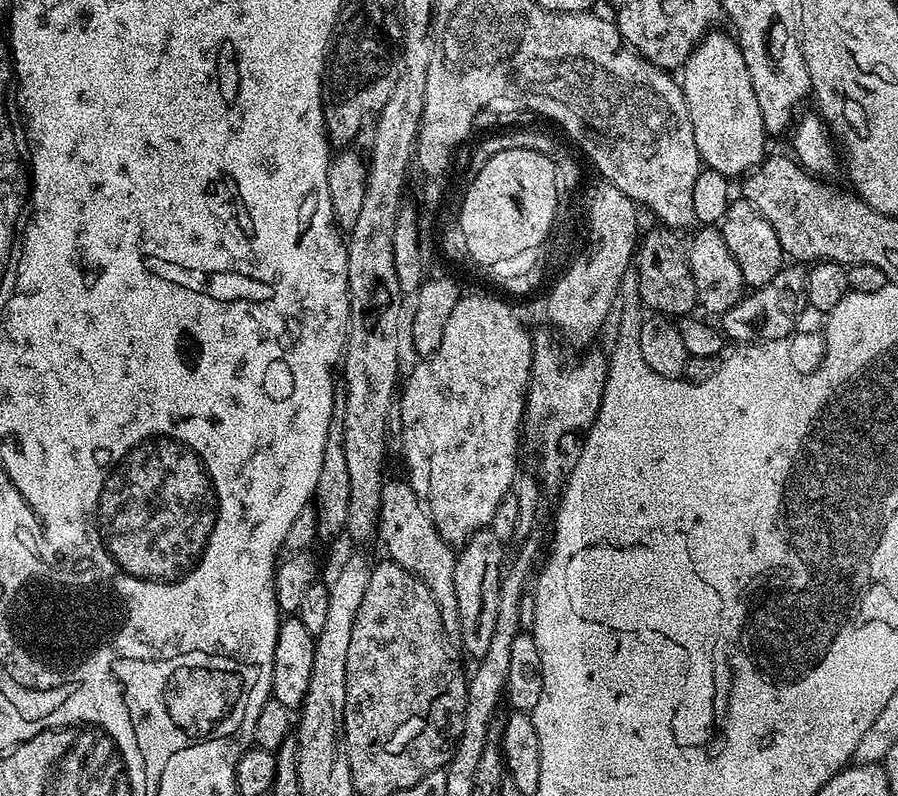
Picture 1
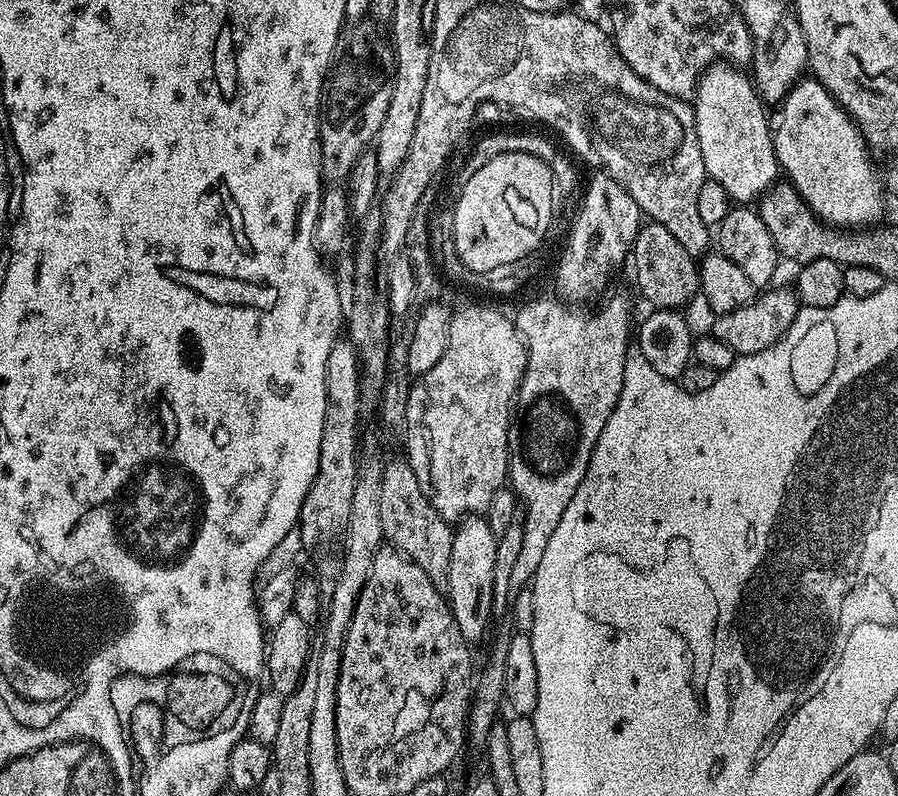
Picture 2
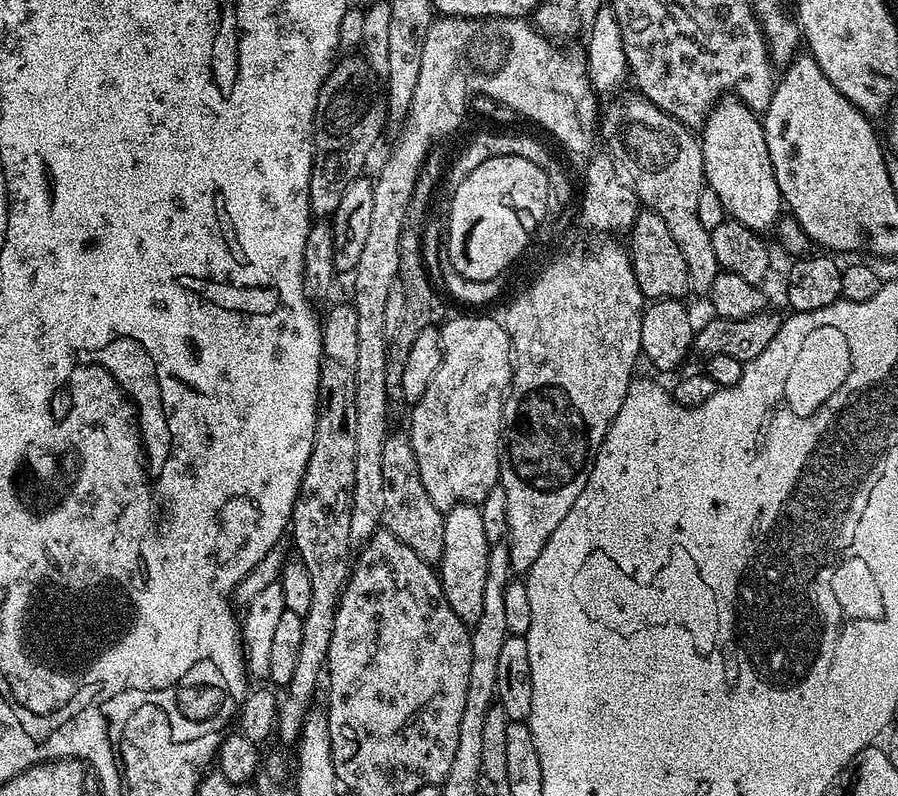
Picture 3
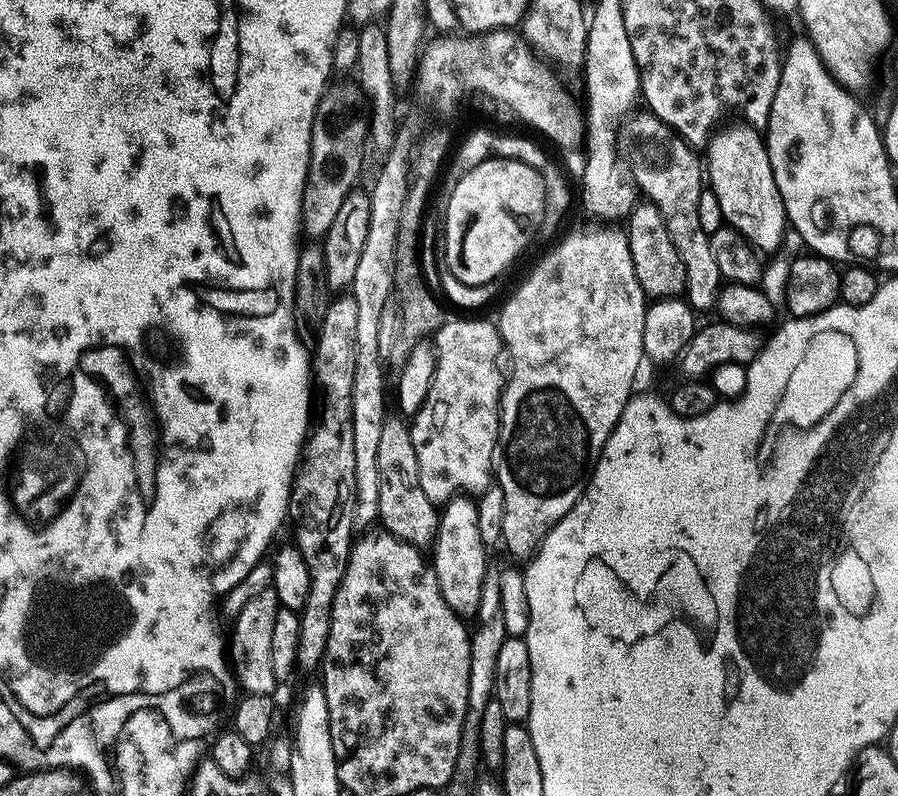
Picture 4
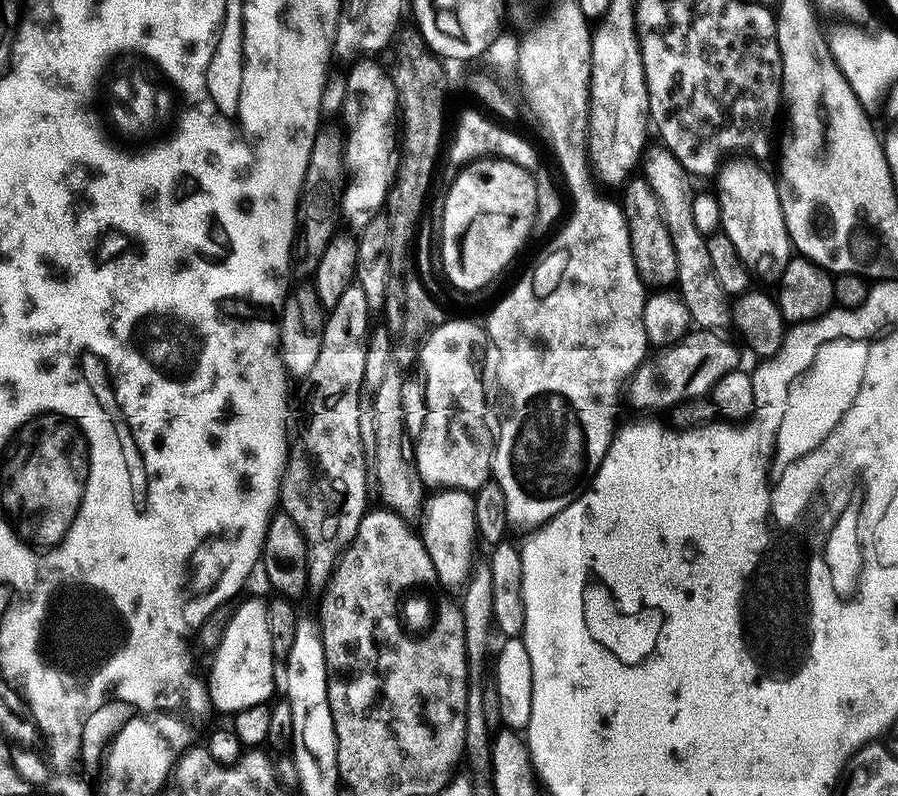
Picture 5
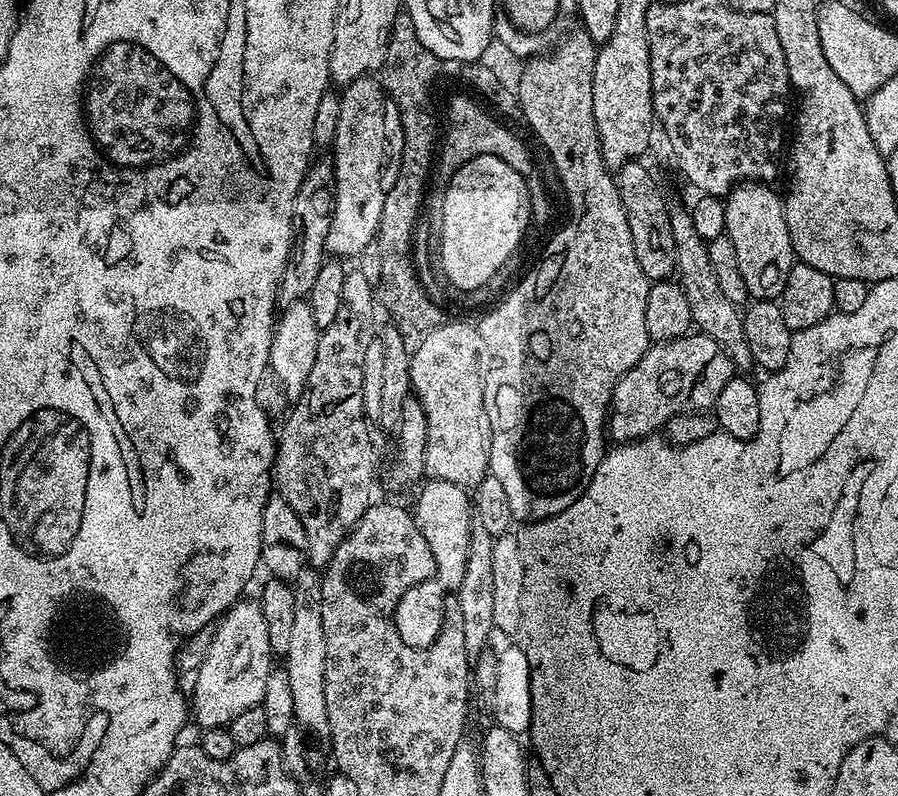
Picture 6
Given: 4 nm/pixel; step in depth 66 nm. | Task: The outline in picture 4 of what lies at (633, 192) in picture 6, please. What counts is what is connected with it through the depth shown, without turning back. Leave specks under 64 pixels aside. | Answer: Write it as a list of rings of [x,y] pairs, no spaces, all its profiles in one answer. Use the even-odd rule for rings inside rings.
[[[651,202],[637,203],[626,218],[626,231],[630,258],[634,262],[634,274],[642,286],[645,297],[657,300],[683,297],[686,286],[686,266],[682,266],[682,258],[678,258],[678,250],[674,250],[670,230],[658,206]]]

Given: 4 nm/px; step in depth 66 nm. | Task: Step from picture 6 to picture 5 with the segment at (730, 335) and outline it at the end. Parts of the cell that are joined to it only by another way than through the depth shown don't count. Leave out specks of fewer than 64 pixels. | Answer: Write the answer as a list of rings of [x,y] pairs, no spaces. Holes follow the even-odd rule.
[[[663,146],[655,147],[649,147],[642,157],[642,176],[658,198],[666,230],[670,230],[670,242],[674,242],[674,254],[678,254],[678,274],[675,282],[678,295],[686,310],[690,310],[690,318],[697,329],[724,330],[724,327],[727,329],[732,322],[730,297],[722,290],[718,277],[714,275],[714,266],[710,266],[708,237],[701,234],[694,223],[692,205],[694,187],[692,188],[691,184],[693,181],[689,173],[684,171],[682,162],[674,158],[670,149]]]

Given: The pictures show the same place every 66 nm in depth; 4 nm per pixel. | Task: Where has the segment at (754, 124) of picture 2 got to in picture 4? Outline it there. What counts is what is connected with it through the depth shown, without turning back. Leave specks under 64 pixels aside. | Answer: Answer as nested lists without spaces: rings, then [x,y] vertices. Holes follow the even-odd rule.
[[[750,126],[717,131],[706,149],[706,180],[722,206],[724,223],[738,230],[757,253],[776,252],[784,240],[786,217],[768,157],[765,137]]]

